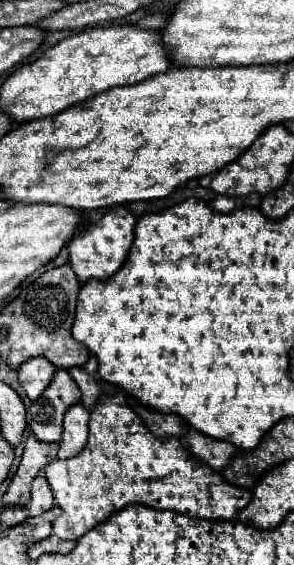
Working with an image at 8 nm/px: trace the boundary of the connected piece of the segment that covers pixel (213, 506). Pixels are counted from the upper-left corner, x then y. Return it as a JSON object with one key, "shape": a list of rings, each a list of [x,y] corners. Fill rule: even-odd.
{"shape":[[[124,393],[102,395],[98,399],[98,403],[90,411],[90,437],[86,447],[76,457],[54,459],[52,463],[48,463],[44,469],[44,477],[52,487],[54,505],[62,509],[62,515],[54,519],[52,533],[60,539],[74,541],[126,505],[146,505],[152,509],[178,511],[188,517],[228,521],[236,517],[238,511],[242,511],[242,507],[246,507],[246,503],[250,501],[248,489],[226,483],[212,467],[206,467],[206,463],[202,463],[196,455],[190,455],[190,451],[186,451],[178,439],[160,439],[152,435],[142,419],[138,419],[136,411],[126,403]]]}

